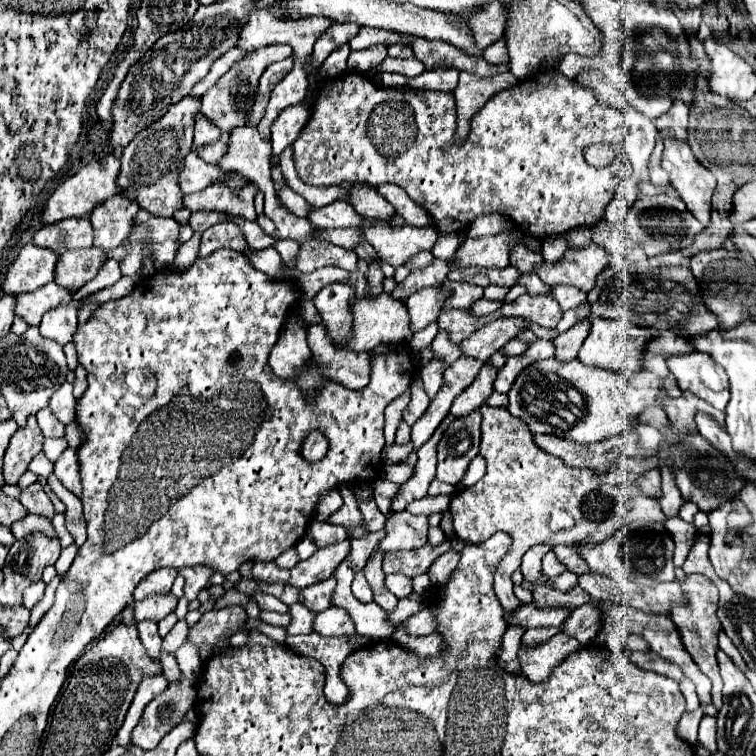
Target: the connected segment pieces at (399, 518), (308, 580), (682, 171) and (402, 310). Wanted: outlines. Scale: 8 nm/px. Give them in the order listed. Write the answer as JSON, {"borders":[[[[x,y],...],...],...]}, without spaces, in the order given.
{"borders":[[[[408,511],[390,513],[386,519],[386,537],[380,541],[382,551],[410,551],[426,545],[428,521],[426,515],[412,515]]],[[[340,541],[336,545],[328,545],[318,549],[312,557],[306,561],[298,561],[296,567],[290,571],[290,585],[304,589],[308,585],[314,585],[318,581],[328,579],[334,569],[344,561],[344,557],[350,553],[350,541]]],[[[664,139],[662,167],[670,177],[670,185],[678,191],[686,209],[704,225],[710,221],[710,197],[716,187],[716,177],[696,161],[688,143]]],[[[376,295],[376,297],[362,297],[362,299],[350,299],[348,309],[352,313],[352,327],[350,337],[340,343],[332,343],[336,349],[348,349],[348,351],[370,351],[372,347],[384,343],[384,345],[398,345],[408,343],[412,339],[410,331],[410,317],[402,301],[396,301],[392,295]]]]}

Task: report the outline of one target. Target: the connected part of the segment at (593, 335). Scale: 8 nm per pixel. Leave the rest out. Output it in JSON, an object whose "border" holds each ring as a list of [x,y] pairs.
{"border":[[[594,317],[592,327],[590,327],[590,335],[582,343],[578,359],[584,361],[586,365],[598,365],[598,367],[604,367],[604,369],[620,371],[624,375],[632,375],[634,371],[642,369],[640,351],[644,349],[644,343],[650,337],[652,337],[652,333],[648,329],[636,327],[628,319],[600,319],[600,317]]]}

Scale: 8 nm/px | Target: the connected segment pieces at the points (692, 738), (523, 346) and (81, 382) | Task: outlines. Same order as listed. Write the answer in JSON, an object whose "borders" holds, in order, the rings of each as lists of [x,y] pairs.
{"borders":[[[[708,705],[706,709],[698,707],[697,710],[683,714],[677,727],[678,736],[691,745],[696,744],[700,720],[705,715],[716,715],[716,713],[718,713],[718,709],[714,705]]],[[[518,339],[511,340],[503,348],[500,349],[508,358],[519,356],[527,349],[529,343]]],[[[78,365],[74,373],[76,373],[76,381],[74,381],[74,397],[82,397],[82,393],[86,391],[86,371]]]]}

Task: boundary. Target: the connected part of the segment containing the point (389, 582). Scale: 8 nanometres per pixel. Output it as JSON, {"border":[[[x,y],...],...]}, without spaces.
{"border":[[[386,575],[386,579],[384,579],[384,585],[386,585],[386,589],[390,589],[390,591],[392,591],[392,593],[394,593],[398,599],[402,599],[402,597],[408,597],[408,595],[412,593],[412,583],[410,583],[410,579],[408,579],[406,575]]]}

